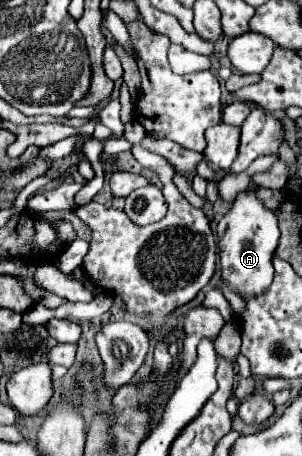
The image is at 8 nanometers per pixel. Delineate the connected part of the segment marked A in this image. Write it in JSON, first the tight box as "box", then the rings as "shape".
{"box":[216,185,280,295],"shape":[[[254,185],[236,195],[232,209],[220,219],[216,233],[218,233],[218,255],[222,263],[222,277],[230,283],[230,289],[242,295],[264,293],[274,275],[272,255],[278,247],[280,229],[278,229],[278,217],[274,215],[274,211],[266,209],[264,203],[258,199]]]}

